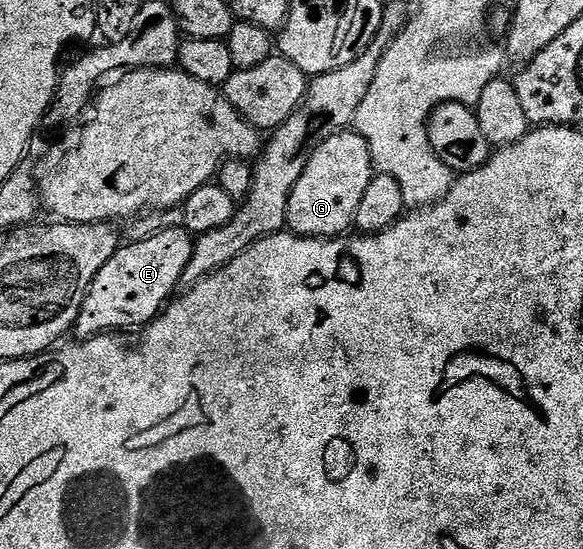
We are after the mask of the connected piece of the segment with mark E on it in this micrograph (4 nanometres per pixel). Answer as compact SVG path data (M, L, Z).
M176 228L161 229L142 241L122 244L117 253L107 259L103 271L95 275L83 299L75 326L78 338L88 339L121 331L117 329L140 330L164 310L170 298L178 292L181 276L187 271L187 263L191 263L193 254L194 238L189 230Z

